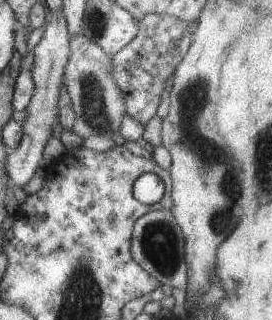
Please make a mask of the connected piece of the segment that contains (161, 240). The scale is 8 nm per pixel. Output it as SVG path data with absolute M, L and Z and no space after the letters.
M153 210L142 215L133 226L129 253L139 267L156 279L160 285L171 288L186 289L187 266L185 263L185 240L181 230L174 222L170 210Z

